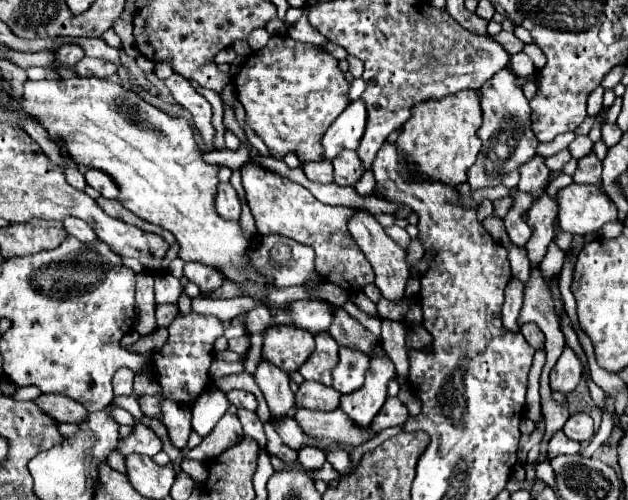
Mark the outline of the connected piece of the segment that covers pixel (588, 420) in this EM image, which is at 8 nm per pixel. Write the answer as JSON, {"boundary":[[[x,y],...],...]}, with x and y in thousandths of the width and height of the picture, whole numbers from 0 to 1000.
{"boundary":[[[912,828],[900,852],[896,852],[900,868],[919,884],[932,884],[941,880],[947,872],[947,856],[944,856],[944,836],[938,828]]]}

